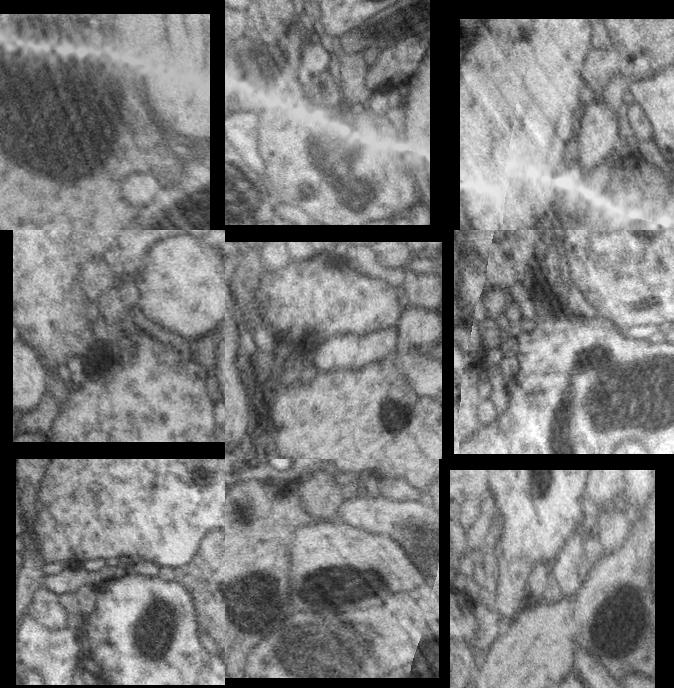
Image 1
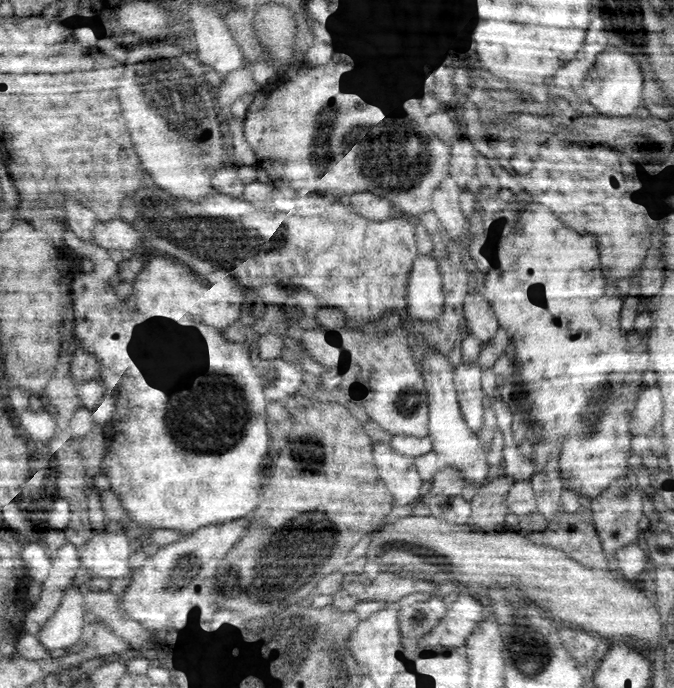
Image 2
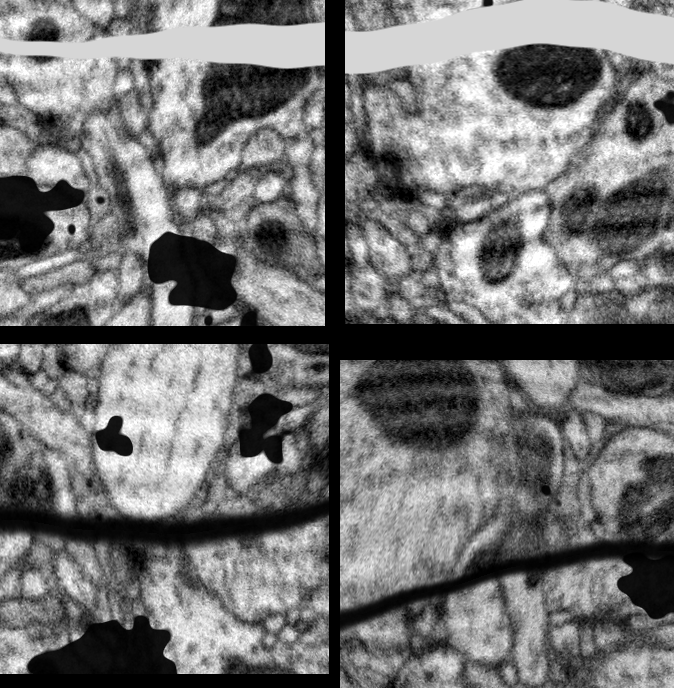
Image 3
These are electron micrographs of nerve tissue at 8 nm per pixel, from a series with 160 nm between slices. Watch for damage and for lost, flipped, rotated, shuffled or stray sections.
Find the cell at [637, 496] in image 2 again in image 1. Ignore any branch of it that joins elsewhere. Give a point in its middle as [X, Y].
[605, 480]

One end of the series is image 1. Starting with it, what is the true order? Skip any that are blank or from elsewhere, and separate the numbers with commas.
1, 3, 2

